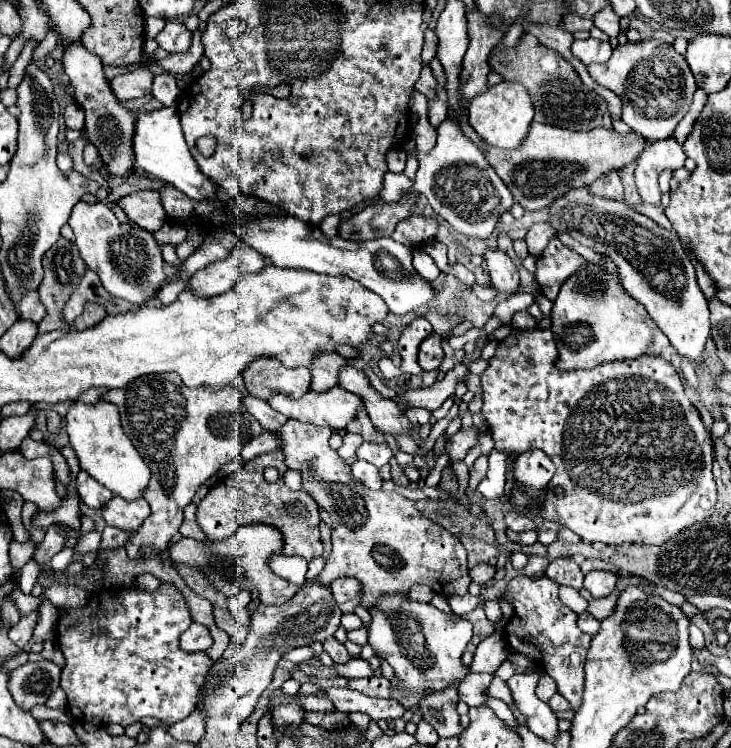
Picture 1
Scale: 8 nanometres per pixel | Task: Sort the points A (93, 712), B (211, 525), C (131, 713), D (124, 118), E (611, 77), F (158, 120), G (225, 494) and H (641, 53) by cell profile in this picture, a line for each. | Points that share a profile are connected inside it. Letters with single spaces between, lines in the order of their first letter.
A C
B G
D
E H
F

